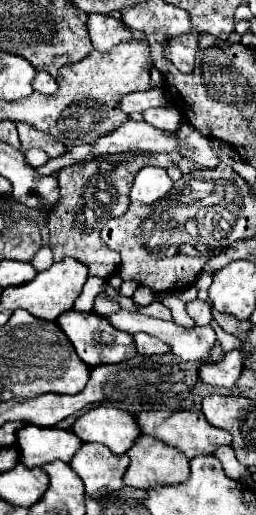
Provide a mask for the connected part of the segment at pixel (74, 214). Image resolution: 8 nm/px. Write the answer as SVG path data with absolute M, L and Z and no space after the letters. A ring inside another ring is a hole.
M148 153L148 155L134 155L130 161L118 161L118 163L106 161L106 159L90 159L70 167L62 167L58 171L62 201L48 215L50 249L54 253L54 261L62 261L64 257L74 257L90 269L90 275L98 275L102 279L108 279L110 275L118 273L120 257L116 251L106 249L104 241L100 239L102 225L108 219L120 217L128 211L130 205L128 193L130 193L132 181L144 165L170 167L170 165L176 165L180 159L182 157L178 153L166 153L166 155Z

